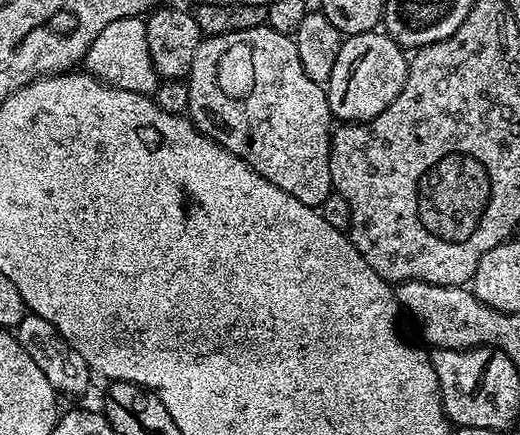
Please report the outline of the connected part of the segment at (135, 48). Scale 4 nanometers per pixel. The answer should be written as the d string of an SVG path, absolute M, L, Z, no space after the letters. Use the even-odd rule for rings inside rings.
M143 17L114 20L114 24L106 24L98 36L94 36L94 44L84 54L83 69L93 77L99 78L107 86L113 86L126 92L155 95L158 75L150 60L150 52L146 48L146 21Z

